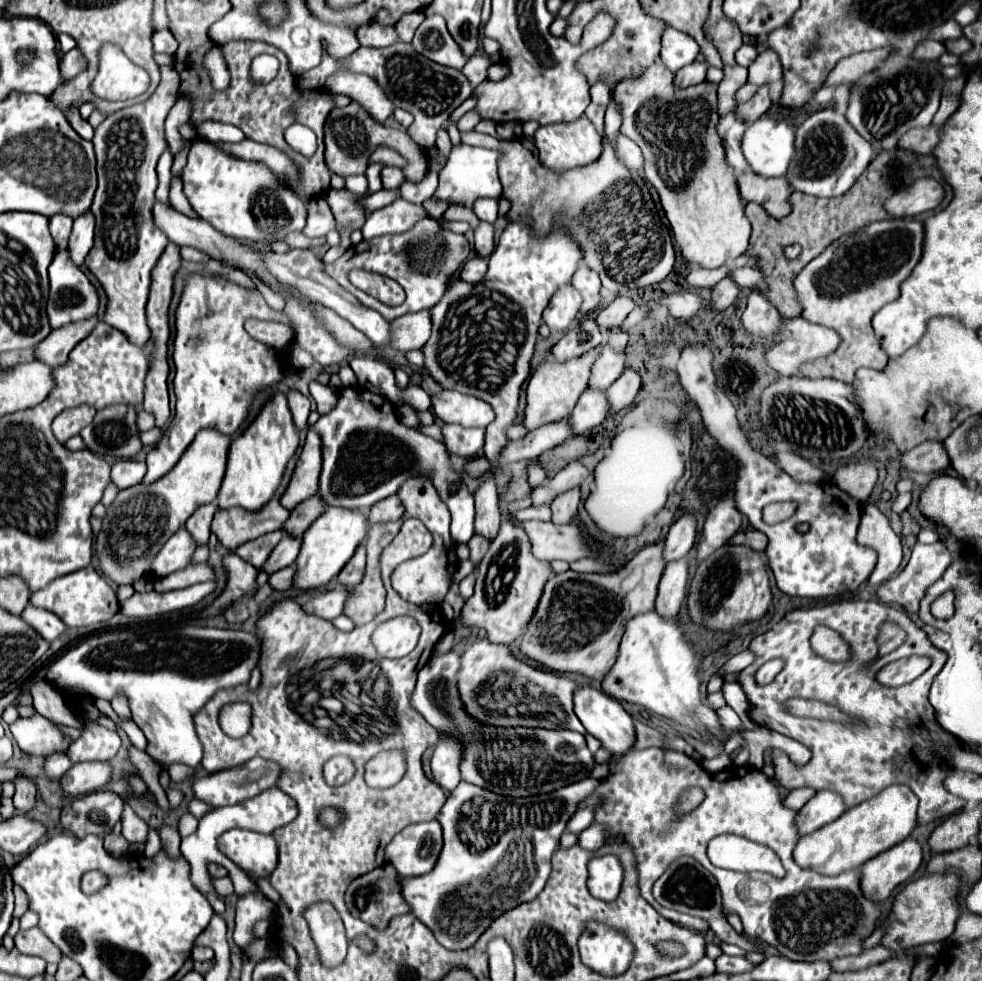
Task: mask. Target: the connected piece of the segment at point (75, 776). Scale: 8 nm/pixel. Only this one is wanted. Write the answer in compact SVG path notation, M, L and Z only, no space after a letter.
M87 761L87 763L75 763L63 777L61 777L61 789L63 795L69 799L75 799L77 795L85 795L91 791L103 789L111 775L111 767L105 761Z

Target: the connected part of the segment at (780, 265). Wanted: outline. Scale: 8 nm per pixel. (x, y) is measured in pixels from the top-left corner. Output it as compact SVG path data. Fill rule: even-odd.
M897 149L897 151L881 151L873 161L871 165L867 167L867 173L863 173L863 177L859 177L859 181L855 181L855 185L841 197L831 197L831 199L819 199L819 197L809 197L809 195L803 195L803 193L791 193L789 201L791 201L791 213L783 219L771 219L765 209L757 203L747 203L745 205L745 213L747 213L747 219L751 221L751 227L753 227L753 233L751 233L751 241L749 241L749 247L747 247L747 253L749 257L755 259L755 267L765 275L765 291L763 289L757 289L753 287L755 291L761 291L775 307L777 311L783 315L783 317L797 317L799 311L801 311L801 305L795 301L795 291L793 291L793 279L795 275L799 273L799 269L803 269L813 257L817 257L821 251L827 249L827 245L831 245L835 239L839 239L841 235L847 235L847 233L855 233L859 231L861 227L873 223L873 221L879 221L879 219L887 219L889 215L885 213L883 209L883 201L893 195L895 191L903 189L903 187L909 187L911 181L915 179L921 179L921 177L931 177L939 183L943 183L943 187L947 189L947 199L949 201L949 187L947 183L943 181L939 169L935 167L935 159L933 155L915 155L915 153L909 153L909 151L903 151L903 149ZM793 243L799 243L801 245L801 255L797 259L787 259L783 249L787 245L793 245Z

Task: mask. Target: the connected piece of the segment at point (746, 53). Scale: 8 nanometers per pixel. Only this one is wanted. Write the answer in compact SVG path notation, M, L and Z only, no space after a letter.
M741 45L739 49L737 49L737 53L735 53L735 61L741 65L741 67L749 67L753 61L755 61L755 57L757 57L757 49L753 47L753 45Z

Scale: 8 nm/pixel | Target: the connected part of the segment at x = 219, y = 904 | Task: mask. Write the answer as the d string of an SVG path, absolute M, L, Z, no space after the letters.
M271 787L271 789L267 789L265 793L261 793L259 797L247 799L247 801L243 801L243 803L237 803L237 805L213 809L213 811L207 813L203 819L199 819L199 829L197 829L197 833L193 833L193 835L189 835L189 837L185 837L185 839L181 841L181 853L183 853L183 857L187 859L187 863L191 865L191 881L193 881L193 885L195 885L199 891L203 891L203 893L207 895L207 899L209 899L209 903L211 903L211 907L215 909L217 915L223 915L223 913L225 913L225 905L223 905L223 901L219 901L219 899L215 897L217 893L215 893L215 889L213 889L213 885L211 885L211 877L209 877L209 873L207 873L207 863L213 861L213 863L219 863L219 865L223 865L223 867L229 867L229 865L231 865L231 861L225 859L223 853L217 849L217 837L219 837L221 833L233 829L233 827L251 829L251 831L269 835L269 833L273 833L275 829L279 829L279 827L291 823L291 821L297 817L297 813L299 813L299 809L297 809L295 801L293 801L287 793L283 793L283 791L277 789L277 787Z

